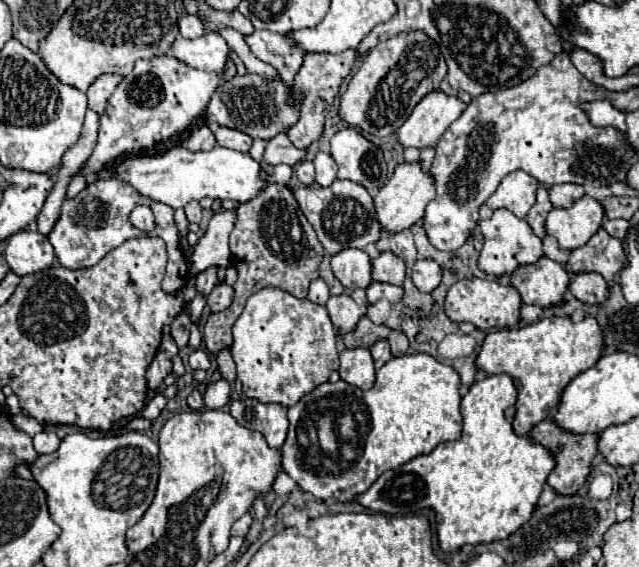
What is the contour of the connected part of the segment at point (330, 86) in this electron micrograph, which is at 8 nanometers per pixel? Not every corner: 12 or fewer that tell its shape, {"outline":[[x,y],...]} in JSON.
{"outline":[[354,49],[306,53],[294,87],[306,91],[302,119],[288,131],[307,149],[354,69]]}

